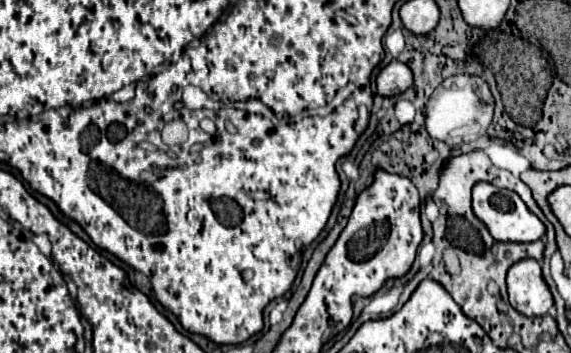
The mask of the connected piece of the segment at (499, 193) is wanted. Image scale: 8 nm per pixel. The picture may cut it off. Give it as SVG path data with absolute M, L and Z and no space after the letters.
M481 181L473 187L473 211L487 225L489 233L497 241L531 243L531 241L541 239L547 231L545 225L541 223L541 219L527 209L527 205L521 201L521 197L515 191L499 189L499 187L495 187L491 183L485 183L485 181Z

